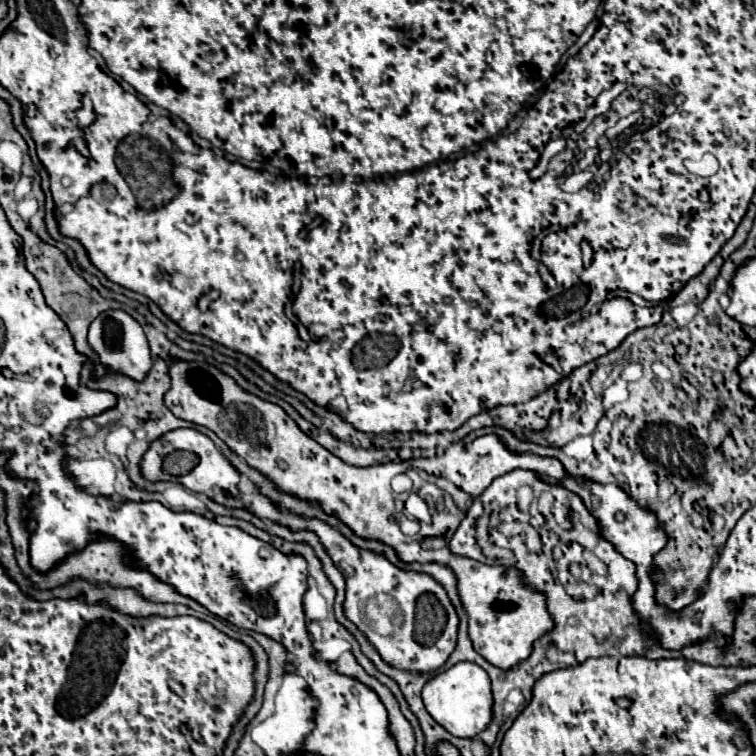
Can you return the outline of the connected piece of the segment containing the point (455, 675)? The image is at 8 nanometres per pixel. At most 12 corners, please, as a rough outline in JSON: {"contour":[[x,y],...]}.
{"contour":[[462,662],[422,689],[430,716],[474,738],[492,720],[488,676]]}

